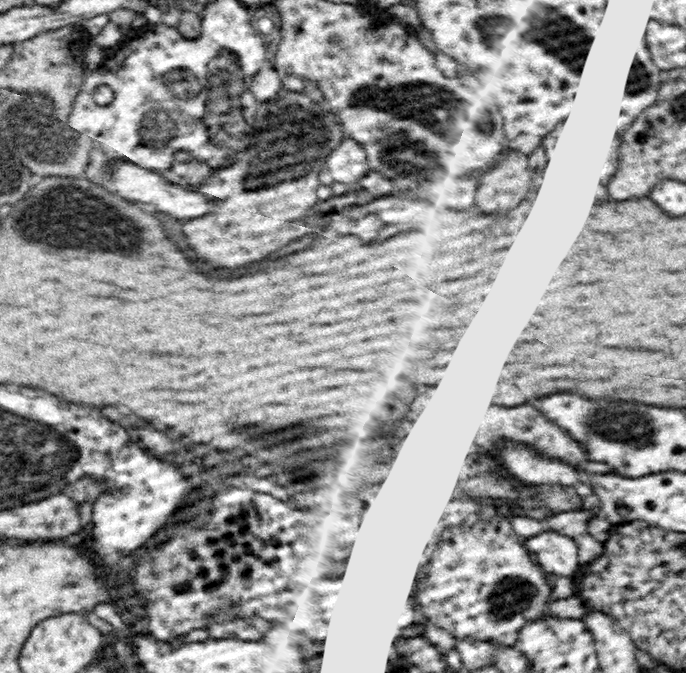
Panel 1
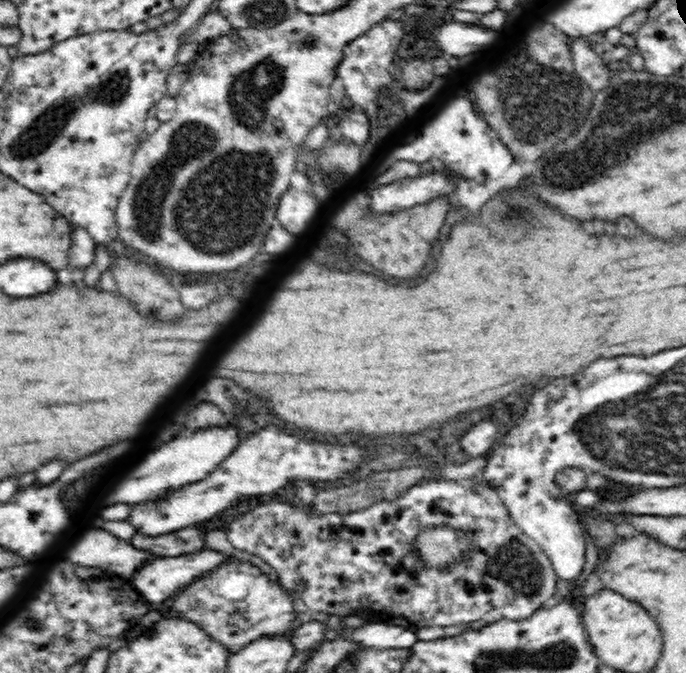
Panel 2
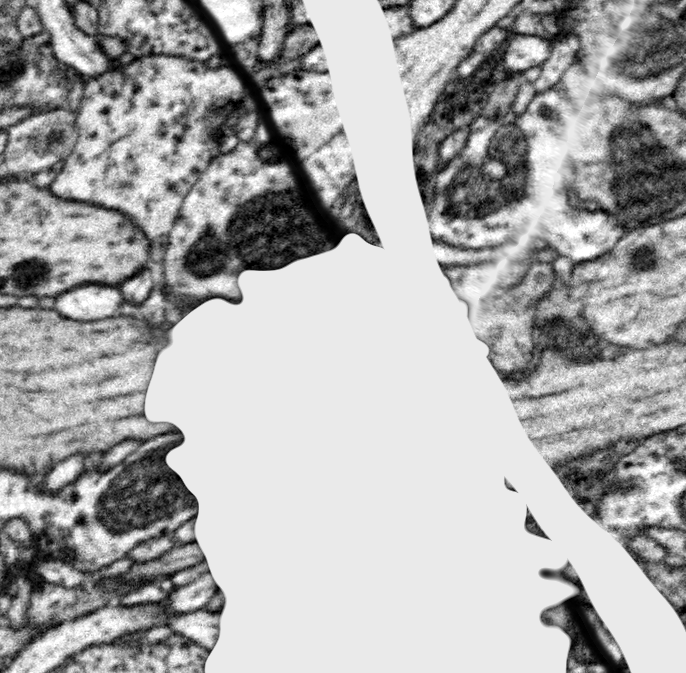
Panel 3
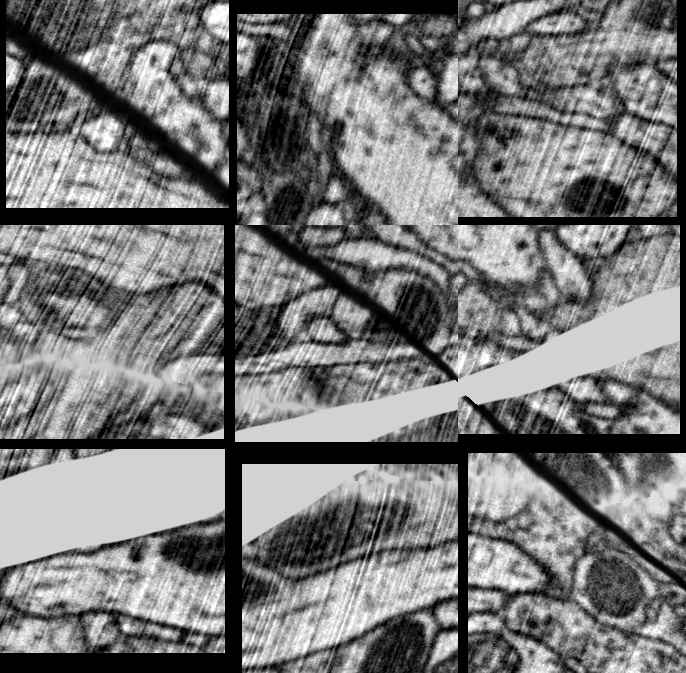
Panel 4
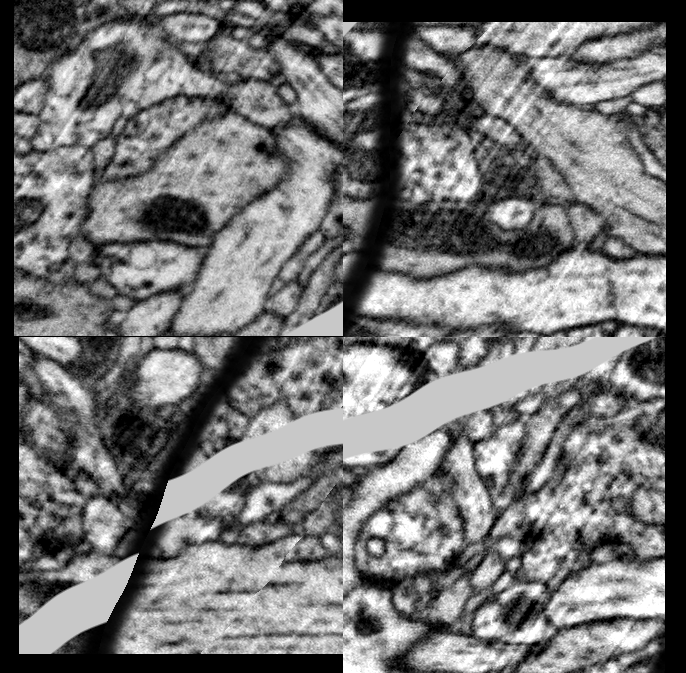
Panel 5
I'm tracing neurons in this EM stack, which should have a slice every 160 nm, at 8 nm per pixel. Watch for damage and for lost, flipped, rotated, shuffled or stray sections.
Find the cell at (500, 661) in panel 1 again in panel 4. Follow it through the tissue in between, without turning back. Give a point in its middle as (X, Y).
(391, 657)

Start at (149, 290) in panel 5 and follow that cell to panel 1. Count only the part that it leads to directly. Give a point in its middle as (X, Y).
(677, 198)

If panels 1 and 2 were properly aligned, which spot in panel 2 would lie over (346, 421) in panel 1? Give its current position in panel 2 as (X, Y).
(284, 427)

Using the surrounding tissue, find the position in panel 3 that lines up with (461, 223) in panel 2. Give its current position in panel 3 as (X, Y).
(552, 306)

